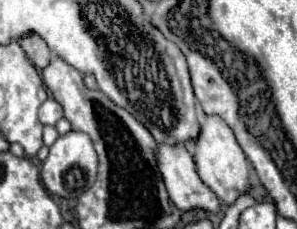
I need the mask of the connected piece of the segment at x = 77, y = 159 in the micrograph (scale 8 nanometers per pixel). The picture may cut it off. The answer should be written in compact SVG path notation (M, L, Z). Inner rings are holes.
M70 131L66 135L60 135L56 139L56 143L50 147L50 155L42 163L40 177L42 177L44 187L52 195L72 199L72 197L80 197L80 193L84 193L84 189L92 187L92 183L96 179L96 169L98 169L98 159L96 159L96 151L94 151L90 137L86 133Z

